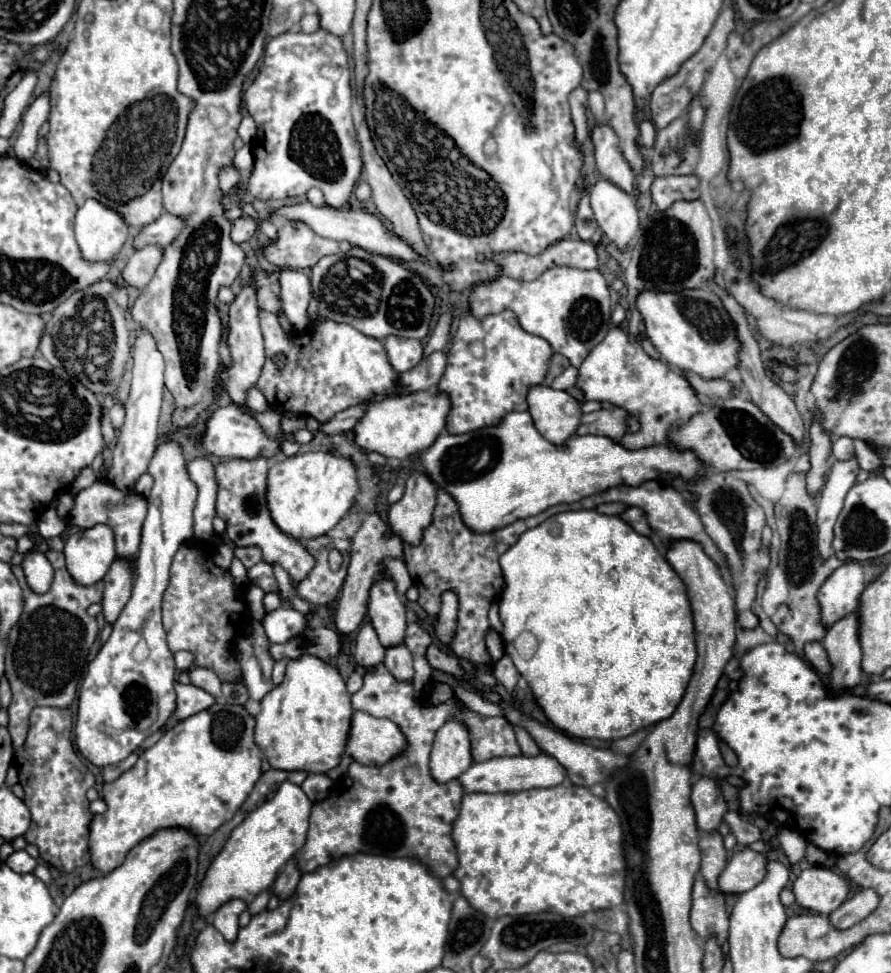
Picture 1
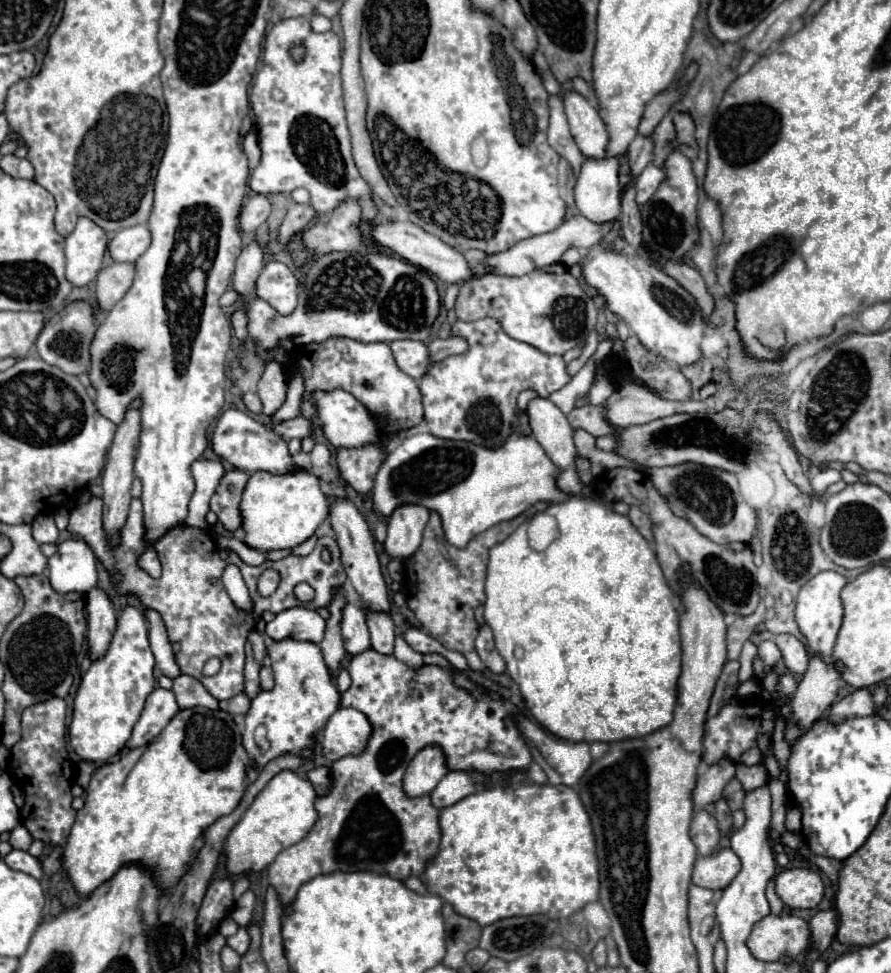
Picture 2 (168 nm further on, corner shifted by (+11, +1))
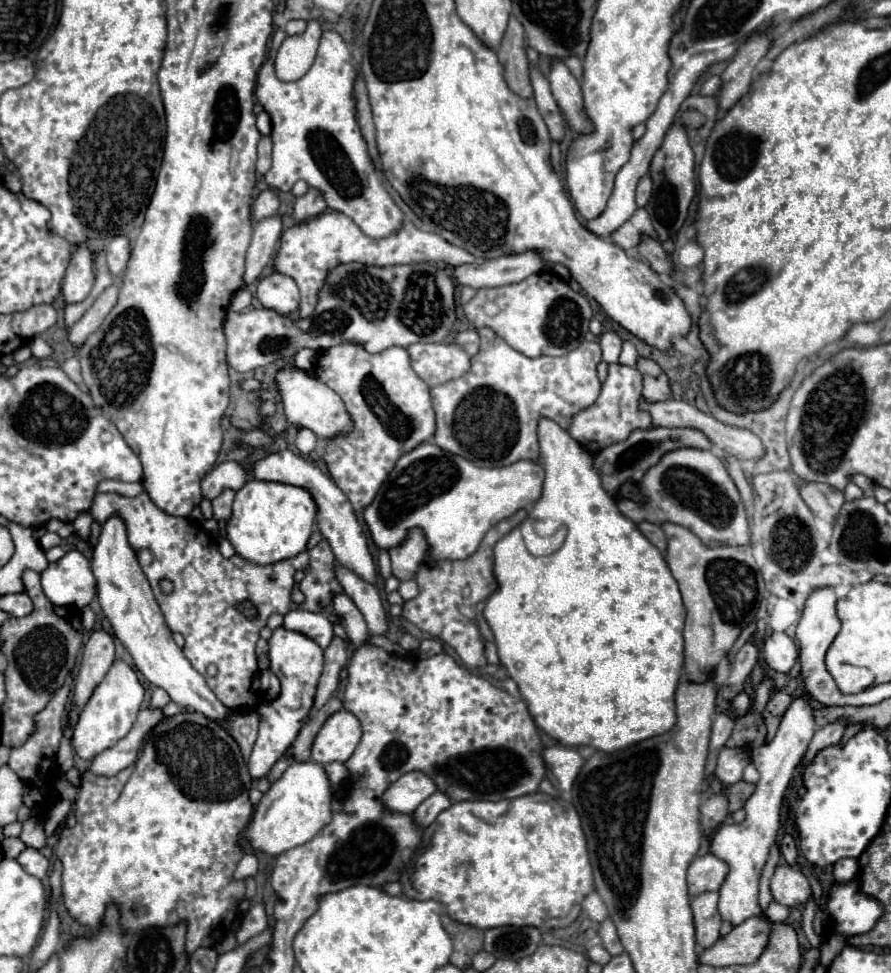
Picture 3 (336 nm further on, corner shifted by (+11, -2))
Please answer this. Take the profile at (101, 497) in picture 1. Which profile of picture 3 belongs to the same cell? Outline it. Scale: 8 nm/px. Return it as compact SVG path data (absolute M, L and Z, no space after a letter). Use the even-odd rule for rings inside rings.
M97 493L91 505L91 513L99 523L109 519L113 513L119 513L125 519L129 543L137 551L139 565L153 587L155 599L165 615L169 629L185 637L185 657L203 677L209 663L215 663L219 667L217 675L207 679L207 685L225 707L235 711L253 711L261 703L255 643L259 639L259 631L267 625L269 615L285 615L293 611L293 585L299 585L299 589L305 593L307 599L301 609L307 611L323 611L337 593L343 593L341 583L335 575L337 561L329 547L329 541L325 539L321 539L317 547L303 551L297 557L273 565L257 565L239 555L223 559L217 545L201 527L189 519L163 513L151 505L147 493L141 493L133 499L117 493ZM299 569L307 569L307 575L297 583L295 573ZM163 579L169 579L173 583L171 593L161 591L159 583ZM245 599L253 601L259 609L259 617L255 621L245 619L235 609L235 603Z

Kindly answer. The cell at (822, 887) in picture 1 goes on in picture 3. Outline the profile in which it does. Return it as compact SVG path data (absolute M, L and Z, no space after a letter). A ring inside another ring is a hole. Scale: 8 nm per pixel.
M779 865L771 879L771 893L777 903L785 907L799 907L809 901L811 887L801 871L791 869L789 865Z

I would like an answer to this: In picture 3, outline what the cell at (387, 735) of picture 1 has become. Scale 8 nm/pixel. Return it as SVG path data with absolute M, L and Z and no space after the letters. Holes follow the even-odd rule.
M341 709L333 713L317 733L311 749L311 759L321 765L333 761L343 763L353 755L359 741L361 741L361 723L353 713Z

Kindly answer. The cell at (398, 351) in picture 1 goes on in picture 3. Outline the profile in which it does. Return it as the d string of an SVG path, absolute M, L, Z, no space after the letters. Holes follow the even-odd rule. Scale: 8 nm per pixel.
M417 343L409 345L413 371L429 385L441 385L457 379L469 369L469 355L453 343Z

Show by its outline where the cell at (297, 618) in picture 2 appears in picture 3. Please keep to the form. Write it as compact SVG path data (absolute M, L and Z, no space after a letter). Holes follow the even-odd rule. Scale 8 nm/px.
M295 609L285 615L285 629L297 631L313 639L321 649L325 649L333 639L331 621L323 613L311 613L307 609Z

